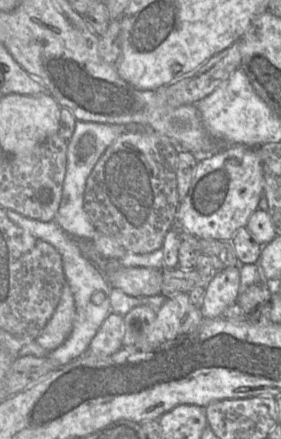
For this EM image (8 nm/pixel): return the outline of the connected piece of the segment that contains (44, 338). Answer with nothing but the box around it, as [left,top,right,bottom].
[36,282,75,352]

